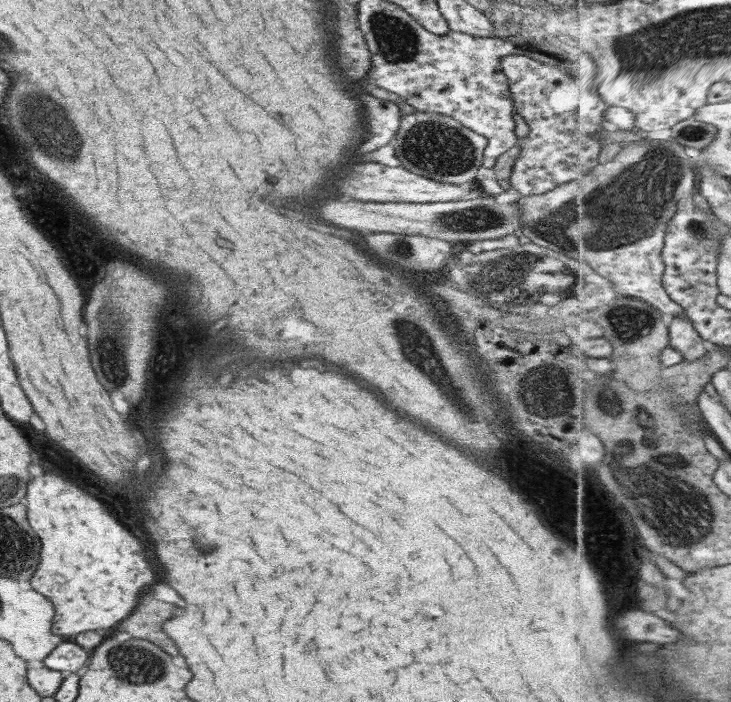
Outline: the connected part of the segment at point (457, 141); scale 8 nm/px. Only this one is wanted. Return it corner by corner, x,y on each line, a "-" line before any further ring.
424,111
402,115
395,135
395,155
402,167
436,182
461,185
475,181
478,168
483,166
487,138
451,116

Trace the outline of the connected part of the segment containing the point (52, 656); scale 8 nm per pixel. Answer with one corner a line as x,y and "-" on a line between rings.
62,641
44,660
46,668
64,674
76,673
88,660
88,650
74,642

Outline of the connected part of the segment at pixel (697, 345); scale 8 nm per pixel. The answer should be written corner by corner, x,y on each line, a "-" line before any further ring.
689,317
670,319
671,345
684,353
686,361
702,358
709,351
709,342
702,338

